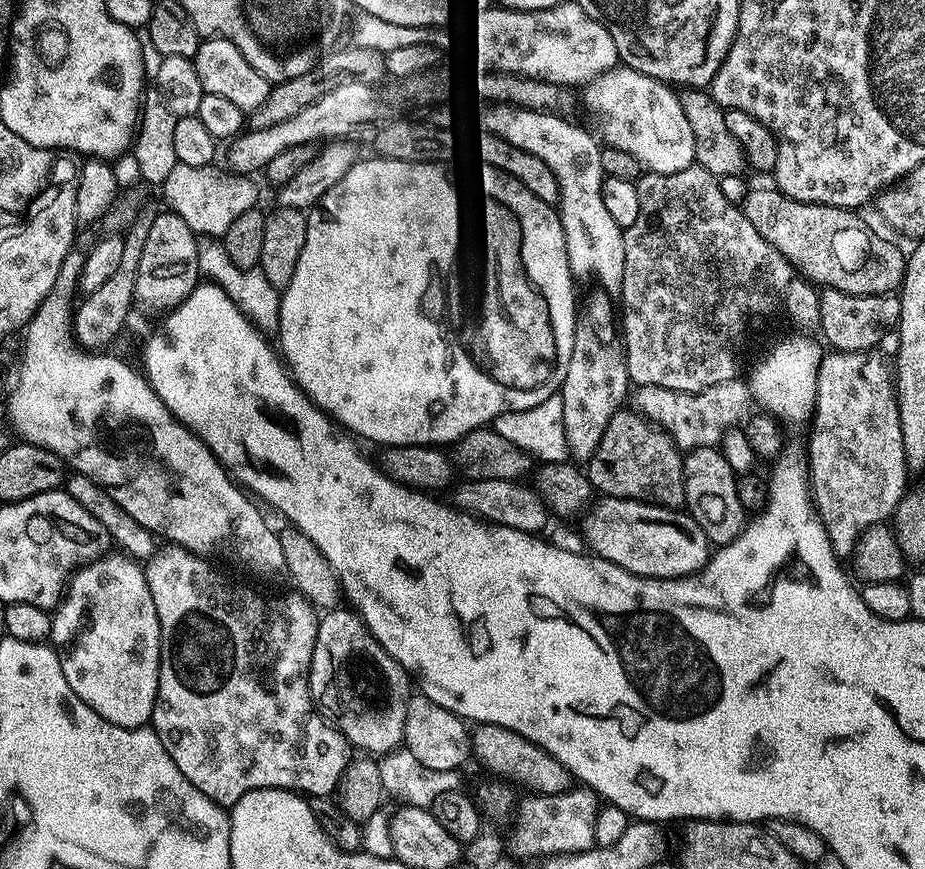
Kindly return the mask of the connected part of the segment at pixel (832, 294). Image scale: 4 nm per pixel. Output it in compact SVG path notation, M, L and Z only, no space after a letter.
M824 288L820 292L819 335L828 339L828 348L837 352L867 352L877 347L876 343L887 334L888 328L895 329L900 323L900 298L896 294L883 296L855 296L842 290Z

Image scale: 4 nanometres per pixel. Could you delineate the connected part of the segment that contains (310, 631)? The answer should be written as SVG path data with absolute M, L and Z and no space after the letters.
M175 546L163 547L147 561L146 575L150 598L154 598L154 610L158 610L160 623L160 673L150 721L152 731L158 734L162 746L166 746L166 754L174 758L174 766L178 766L178 770L182 770L182 774L186 774L186 778L190 778L190 782L198 786L198 790L202 790L202 794L206 794L206 798L210 798L215 804L231 806L238 802L238 798L242 798L242 794L259 788L287 788L289 792L303 794L308 798L331 797L348 765L350 745L338 729L333 728L314 710L312 692L308 689L308 671L316 641L317 609L299 594L284 596L281 600L268 600L264 604L258 593L227 584L208 564L211 563L207 559Z

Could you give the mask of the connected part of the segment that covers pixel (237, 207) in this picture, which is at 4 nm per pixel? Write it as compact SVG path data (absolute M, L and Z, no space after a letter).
M178 162L161 185L160 191L168 202L167 209L186 221L195 235L222 238L239 215L257 207L258 188L251 177L242 174L221 177L206 169L204 166L190 167Z

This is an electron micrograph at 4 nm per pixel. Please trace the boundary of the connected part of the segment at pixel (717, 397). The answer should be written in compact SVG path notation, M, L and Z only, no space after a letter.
M737 378L730 382L722 382L701 392L679 392L656 386L639 386L634 392L634 400L636 396L634 406L641 415L656 421L670 433L677 448L681 450L715 448L723 439L725 432L735 429L739 425L736 423L749 415L750 388L745 381L743 384L742 380Z

